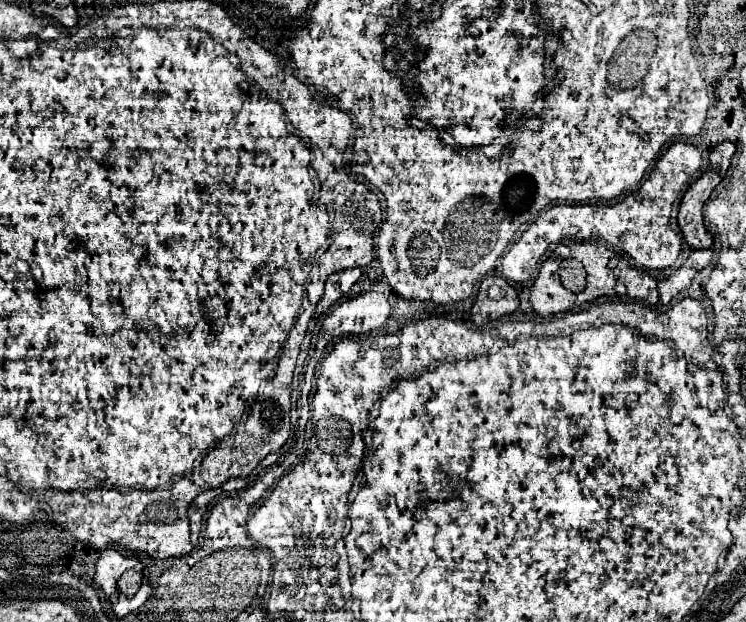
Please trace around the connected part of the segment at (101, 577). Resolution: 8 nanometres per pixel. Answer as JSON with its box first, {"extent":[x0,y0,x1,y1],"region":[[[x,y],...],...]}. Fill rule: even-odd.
{"extent":[93,548,143,600],"region":[[[107,548],[95,566],[95,576],[93,576],[93,584],[107,596],[107,600],[115,594],[115,584],[119,580],[119,576],[129,570],[129,568],[139,568],[143,570],[143,564],[139,564],[135,558],[131,556],[123,556],[119,550],[115,548]]]}

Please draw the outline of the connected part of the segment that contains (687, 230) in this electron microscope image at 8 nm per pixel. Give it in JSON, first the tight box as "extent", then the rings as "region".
{"extent":[677,160,723,250],"region":[[[713,160],[713,164],[689,186],[689,190],[685,192],[685,196],[681,200],[677,222],[679,222],[683,238],[687,240],[687,244],[691,248],[701,250],[701,248],[713,246],[713,236],[707,234],[707,230],[703,226],[701,208],[703,208],[703,202],[709,198],[711,190],[719,184],[721,172],[723,170],[717,170],[715,160]]]}

